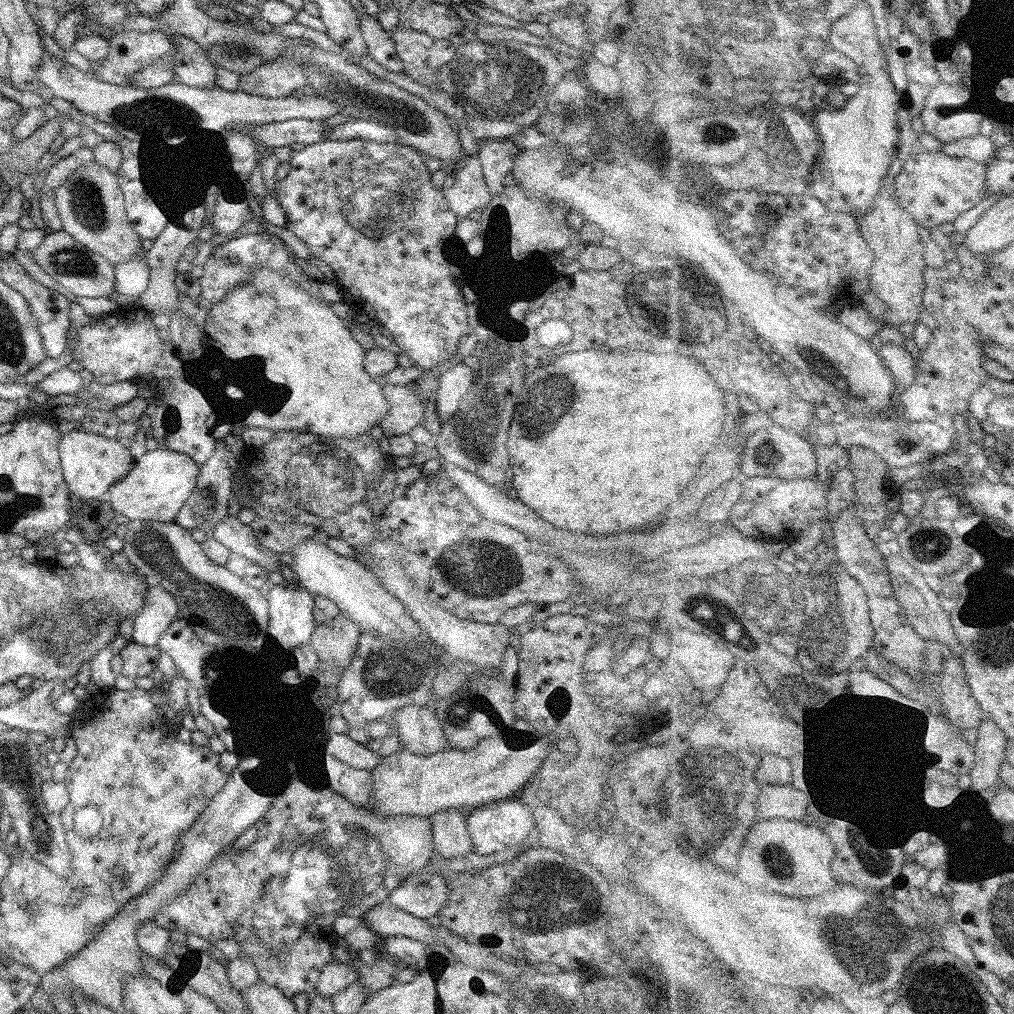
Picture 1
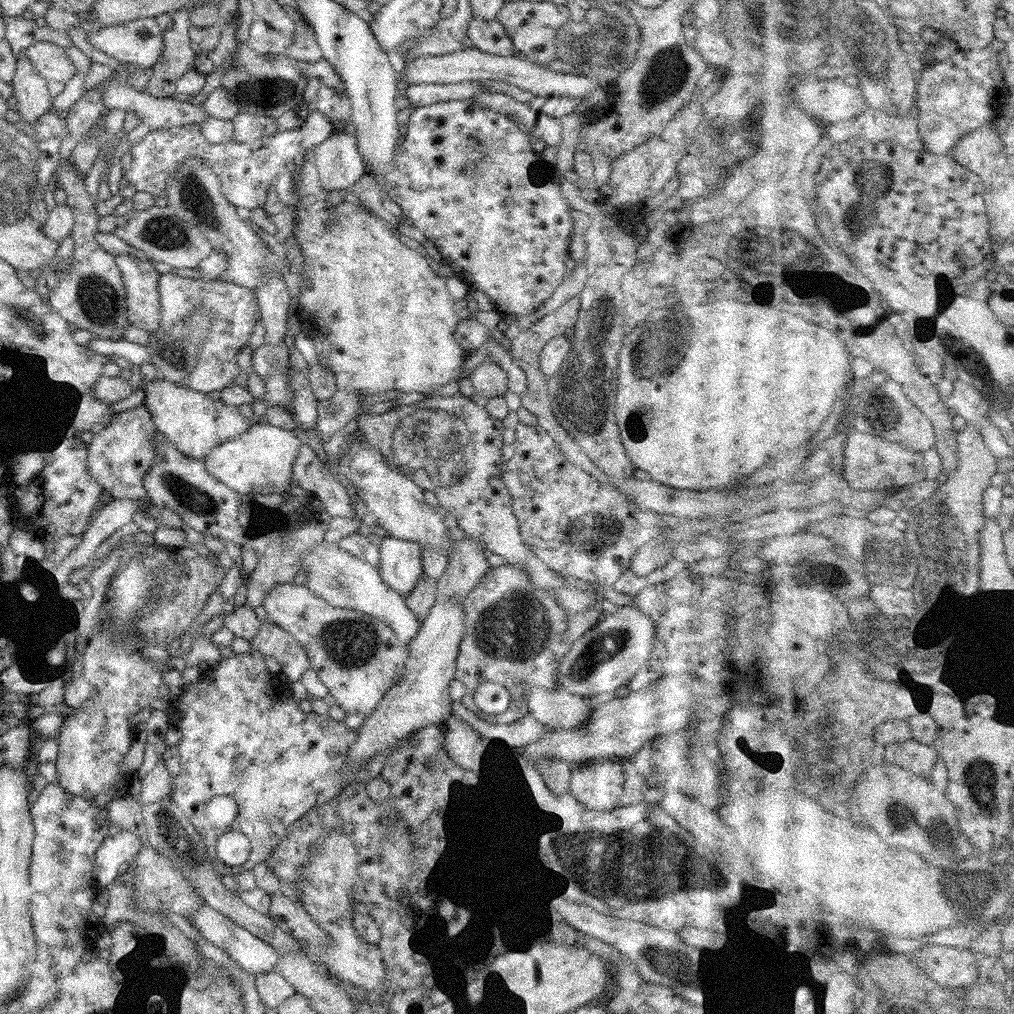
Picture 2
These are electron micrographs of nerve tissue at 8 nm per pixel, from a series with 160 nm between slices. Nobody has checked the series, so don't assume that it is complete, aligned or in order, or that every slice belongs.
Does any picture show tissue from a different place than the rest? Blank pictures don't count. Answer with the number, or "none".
none

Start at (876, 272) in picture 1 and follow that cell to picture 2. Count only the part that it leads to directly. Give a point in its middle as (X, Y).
(1008, 197)

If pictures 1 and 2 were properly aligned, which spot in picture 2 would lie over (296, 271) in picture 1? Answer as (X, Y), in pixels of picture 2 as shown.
(398, 239)

